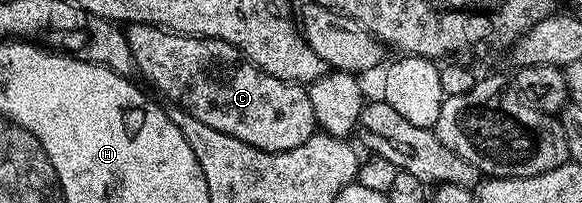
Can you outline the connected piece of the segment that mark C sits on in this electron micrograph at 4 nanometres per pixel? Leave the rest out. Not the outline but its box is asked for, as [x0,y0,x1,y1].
[126,25,316,153]

